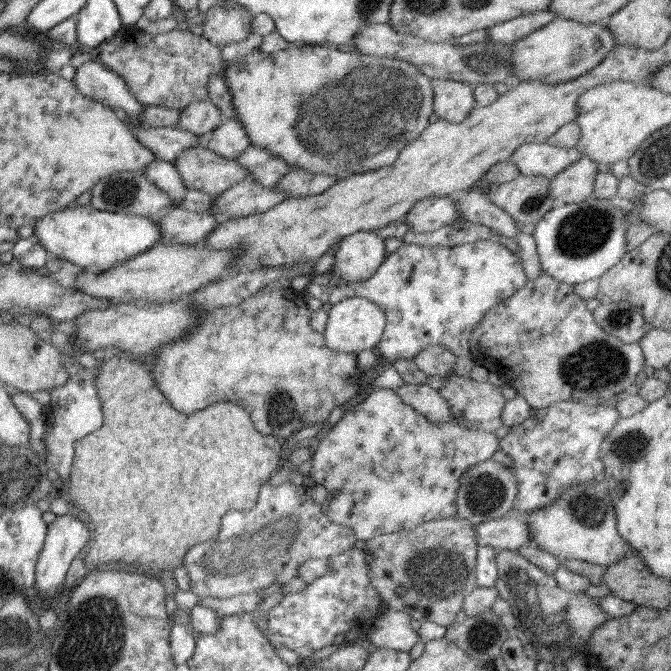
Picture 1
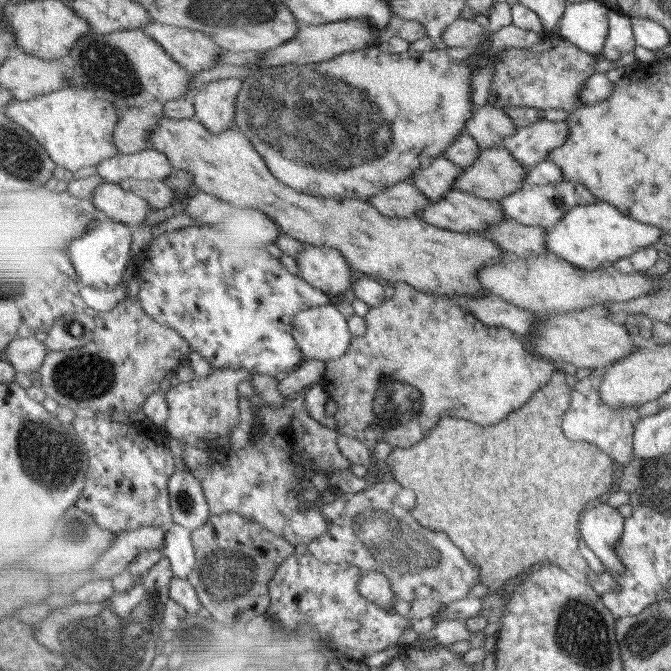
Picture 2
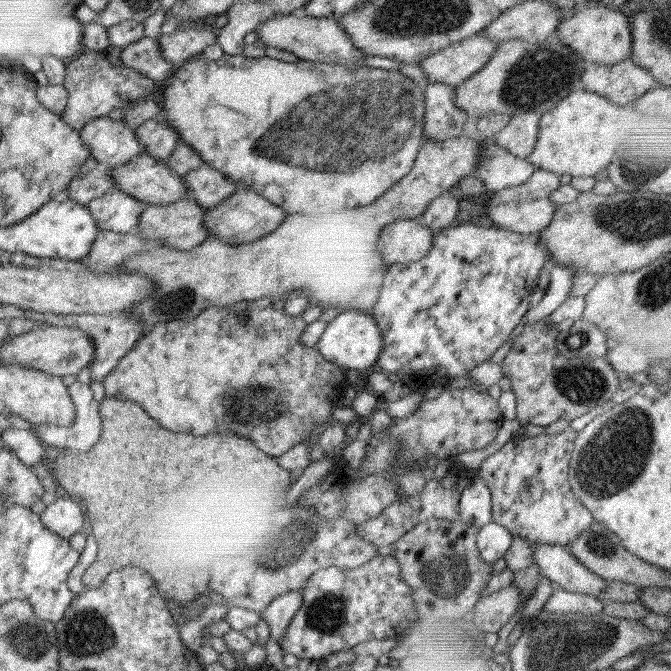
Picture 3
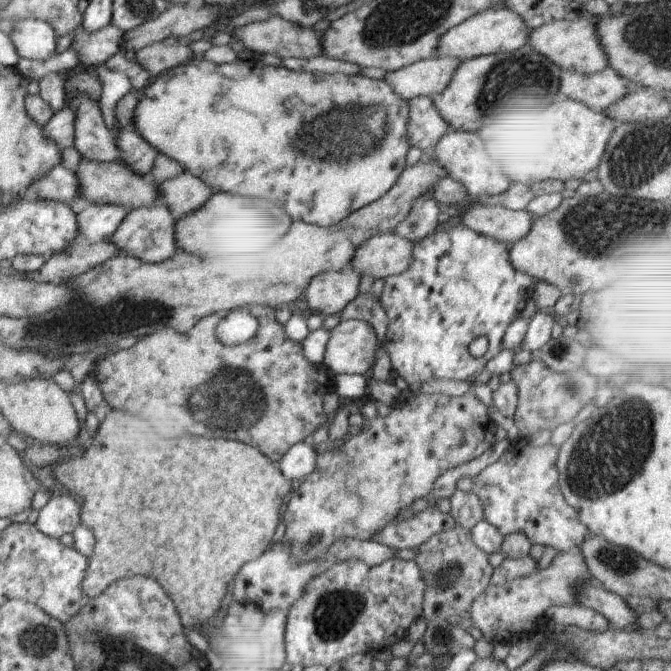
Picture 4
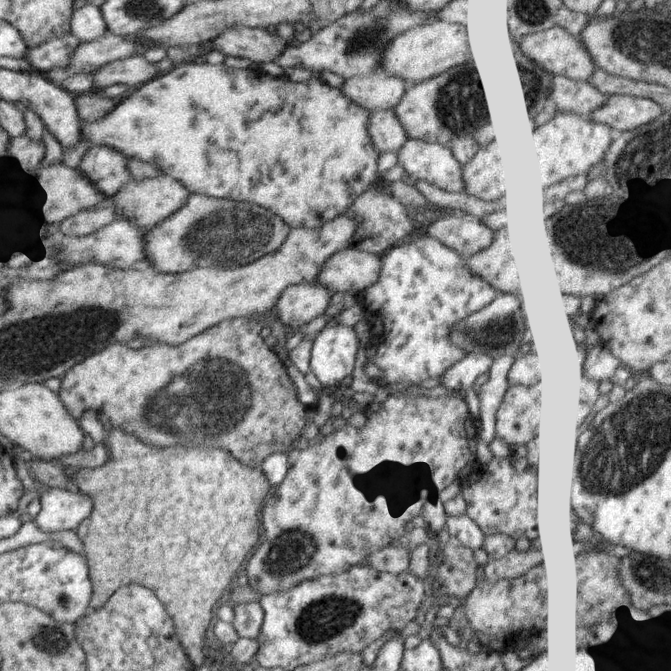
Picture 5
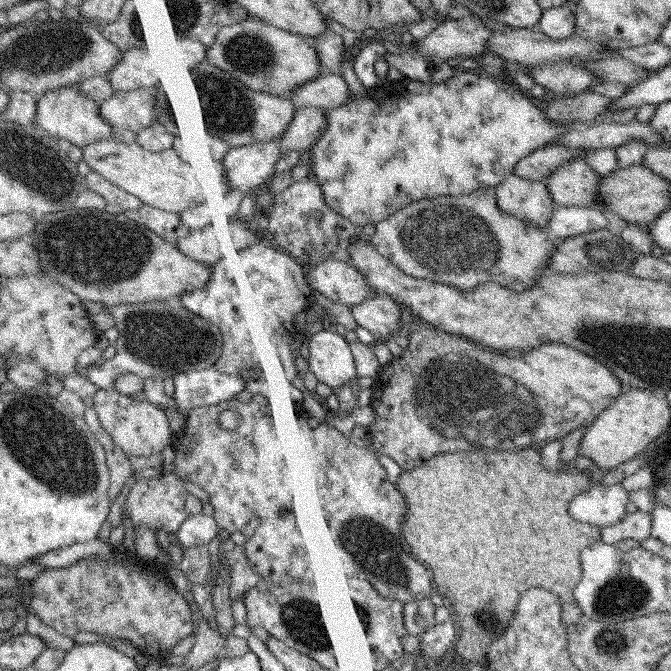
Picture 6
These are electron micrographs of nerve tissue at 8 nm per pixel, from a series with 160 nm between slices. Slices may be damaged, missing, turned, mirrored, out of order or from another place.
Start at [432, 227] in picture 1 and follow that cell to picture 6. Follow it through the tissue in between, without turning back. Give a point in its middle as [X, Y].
[338, 282]

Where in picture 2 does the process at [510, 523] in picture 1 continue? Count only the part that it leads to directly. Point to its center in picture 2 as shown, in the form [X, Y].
[126, 545]

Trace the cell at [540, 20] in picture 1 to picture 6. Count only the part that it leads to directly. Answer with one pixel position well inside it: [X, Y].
[327, 92]

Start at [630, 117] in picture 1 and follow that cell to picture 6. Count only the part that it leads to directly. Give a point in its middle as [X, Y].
[164, 182]

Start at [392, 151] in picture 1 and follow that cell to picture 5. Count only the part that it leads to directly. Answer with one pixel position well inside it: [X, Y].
[306, 151]

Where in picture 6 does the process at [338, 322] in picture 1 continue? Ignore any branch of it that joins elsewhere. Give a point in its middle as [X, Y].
[330, 361]

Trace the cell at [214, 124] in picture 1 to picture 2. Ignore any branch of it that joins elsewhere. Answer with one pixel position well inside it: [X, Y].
[488, 126]

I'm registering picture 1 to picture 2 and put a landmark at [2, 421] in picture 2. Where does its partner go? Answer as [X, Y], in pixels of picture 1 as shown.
[668, 421]

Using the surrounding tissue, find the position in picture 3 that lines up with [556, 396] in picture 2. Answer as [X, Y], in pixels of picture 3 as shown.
[114, 396]

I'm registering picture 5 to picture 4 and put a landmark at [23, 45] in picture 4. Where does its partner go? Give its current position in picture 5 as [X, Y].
[7, 47]

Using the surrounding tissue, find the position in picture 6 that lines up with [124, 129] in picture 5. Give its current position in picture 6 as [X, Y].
[541, 126]

